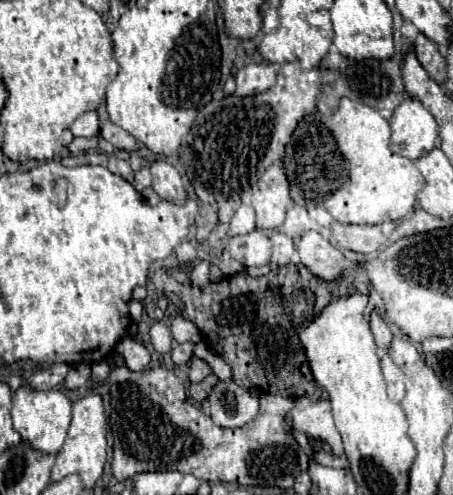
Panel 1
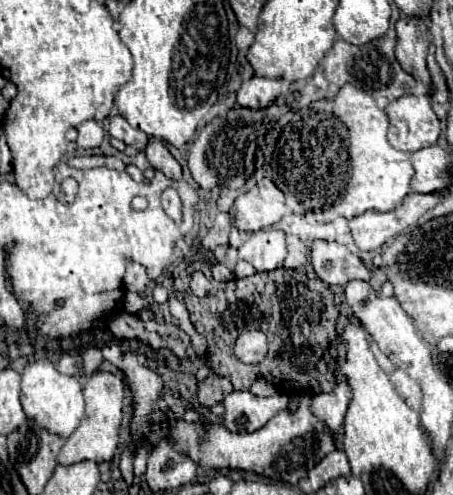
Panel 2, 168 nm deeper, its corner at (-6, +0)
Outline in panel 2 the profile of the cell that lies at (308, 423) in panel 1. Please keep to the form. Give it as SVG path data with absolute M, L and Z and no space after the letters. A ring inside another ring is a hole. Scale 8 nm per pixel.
M340 382L336 390L328 394L318 394L312 396L310 400L310 410L312 414L322 420L332 432L338 432L344 422L344 414L350 402L350 388L346 382Z

